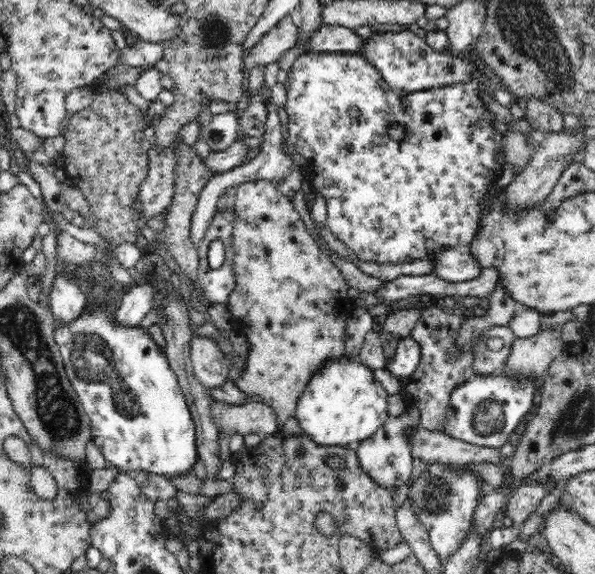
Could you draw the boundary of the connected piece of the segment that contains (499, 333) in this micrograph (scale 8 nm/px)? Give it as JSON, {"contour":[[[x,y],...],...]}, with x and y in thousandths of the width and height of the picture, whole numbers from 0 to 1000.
{"contour":[[[824,568],[800,598],[795,639],[805,652],[844,652],[864,598],[866,584],[850,568]]]}

